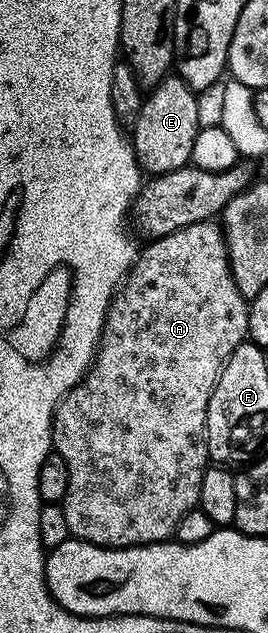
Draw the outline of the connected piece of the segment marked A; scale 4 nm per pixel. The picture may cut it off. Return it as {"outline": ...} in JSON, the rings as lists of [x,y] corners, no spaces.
{"outline":[[[206,221],[181,227],[162,239],[152,240],[149,248],[138,254],[128,275],[117,288],[113,300],[105,314],[105,324],[101,330],[101,339],[97,342],[97,354],[85,378],[65,394],[53,413],[53,447],[56,454],[67,461],[67,493],[63,508],[69,526],[69,534],[85,543],[94,543],[100,547],[142,547],[148,543],[164,543],[177,534],[179,521],[187,512],[194,510],[199,501],[199,485],[203,485],[203,473],[210,462],[209,449],[205,446],[205,422],[209,398],[215,389],[221,370],[229,360],[229,355],[241,343],[246,342],[249,334],[249,303],[239,293],[229,268],[229,254],[225,244],[225,232],[216,222]]]}

